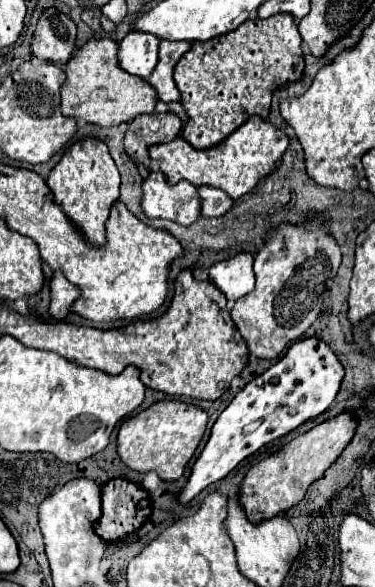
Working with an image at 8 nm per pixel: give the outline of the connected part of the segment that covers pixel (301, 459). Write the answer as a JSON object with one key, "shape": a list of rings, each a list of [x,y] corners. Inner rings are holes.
{"shape":[[[339,413],[319,423],[311,431],[295,437],[283,449],[259,461],[257,465],[253,465],[241,483],[241,495],[239,495],[239,501],[249,521],[257,523],[261,519],[275,517],[279,513],[285,513],[293,505],[297,505],[305,497],[309,485],[317,481],[319,477],[323,477],[323,473],[337,461],[337,457],[343,453],[343,449],[353,439],[357,425],[359,423],[353,417],[353,413]]]}

